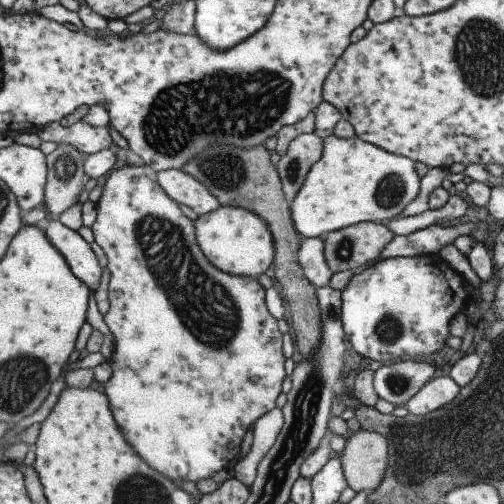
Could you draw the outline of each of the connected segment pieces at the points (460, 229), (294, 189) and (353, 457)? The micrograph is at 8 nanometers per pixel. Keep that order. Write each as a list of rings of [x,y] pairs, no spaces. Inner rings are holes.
[[[468,221],[456,226],[439,226],[432,224],[428,228],[416,230],[408,236],[397,236],[392,242],[386,244],[386,248],[380,252],[378,258],[392,258],[402,256],[426,256],[426,254],[438,254],[444,246],[453,244],[461,235],[469,235],[476,230],[477,224]]]
[[[314,133],[300,136],[290,148],[287,156],[281,158],[278,169],[283,181],[288,201],[294,204],[300,195],[312,168],[323,159],[322,138]]]
[[[363,429],[347,435],[341,456],[348,487],[356,493],[375,491],[391,460],[388,440],[381,433]]]

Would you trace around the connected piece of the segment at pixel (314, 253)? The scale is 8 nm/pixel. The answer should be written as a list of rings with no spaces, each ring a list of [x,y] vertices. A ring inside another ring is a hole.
[[[320,237],[305,238],[300,250],[300,262],[304,266],[305,274],[310,278],[312,285],[319,288],[328,286],[333,273],[324,258],[324,244]]]

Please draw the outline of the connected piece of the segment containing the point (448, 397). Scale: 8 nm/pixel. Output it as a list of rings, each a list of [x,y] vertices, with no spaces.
[[[450,376],[428,380],[404,407],[412,415],[428,415],[456,399],[461,387]]]

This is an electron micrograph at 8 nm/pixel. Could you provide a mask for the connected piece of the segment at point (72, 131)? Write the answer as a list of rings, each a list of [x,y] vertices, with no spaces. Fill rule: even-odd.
[[[85,121],[72,127],[66,127],[61,122],[56,122],[47,128],[40,129],[38,136],[40,141],[73,145],[88,156],[116,148],[110,128],[92,126]]]

